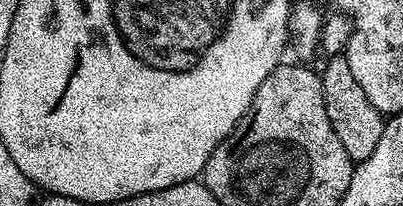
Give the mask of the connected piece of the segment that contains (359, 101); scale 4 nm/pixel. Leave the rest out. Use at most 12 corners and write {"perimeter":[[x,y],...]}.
{"perimeter":[[342,54],[321,67],[325,113],[353,161],[367,159],[385,116]]}

